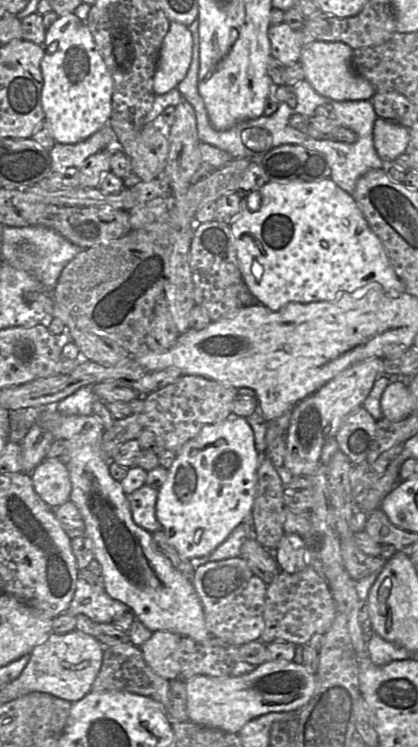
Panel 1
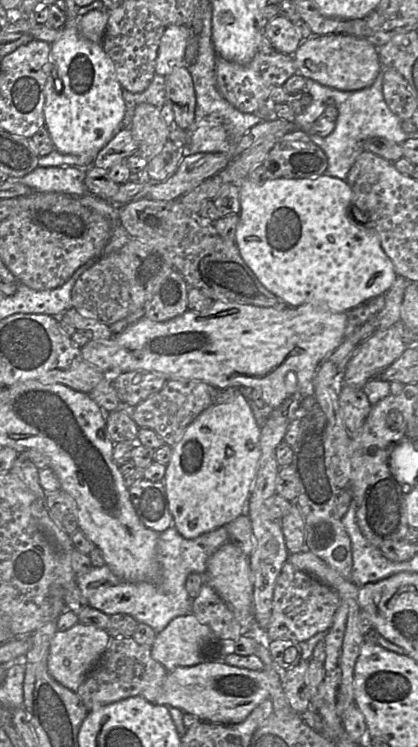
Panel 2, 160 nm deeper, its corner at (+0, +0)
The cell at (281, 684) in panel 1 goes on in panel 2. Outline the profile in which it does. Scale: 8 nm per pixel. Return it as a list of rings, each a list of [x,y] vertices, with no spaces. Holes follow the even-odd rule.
[[[208,660],[189,667],[177,667],[167,673],[164,685],[156,698],[156,703],[167,707],[181,709],[198,717],[200,721],[235,725],[243,722],[249,714],[281,685],[281,678],[277,671],[254,671],[230,666],[223,660]]]

